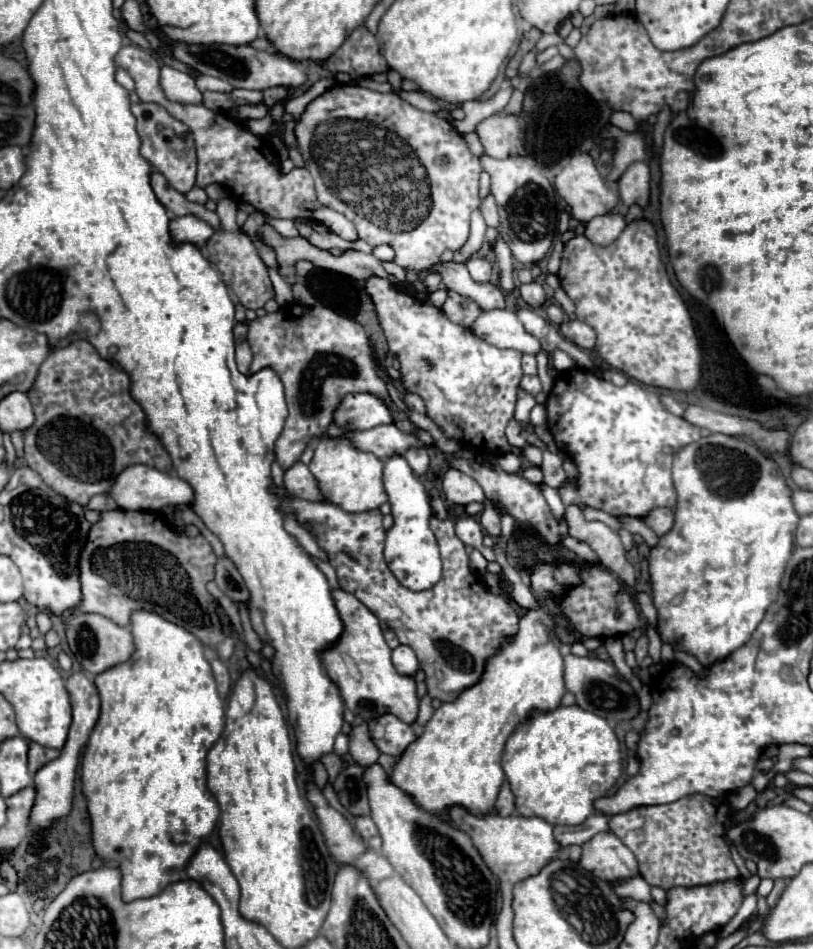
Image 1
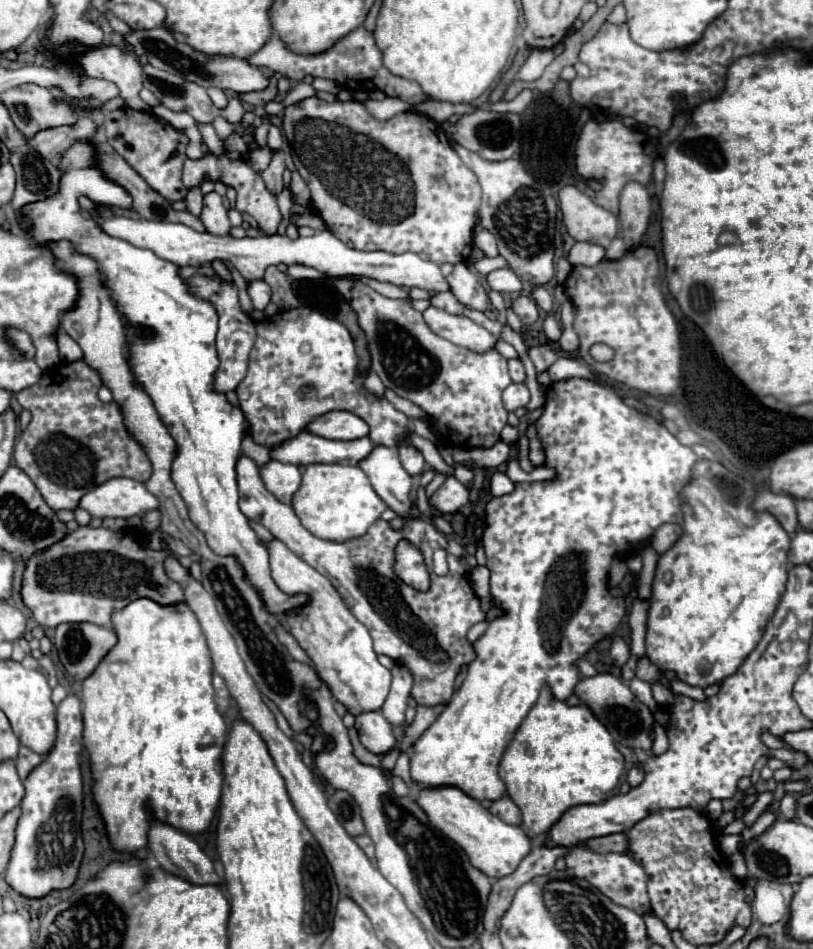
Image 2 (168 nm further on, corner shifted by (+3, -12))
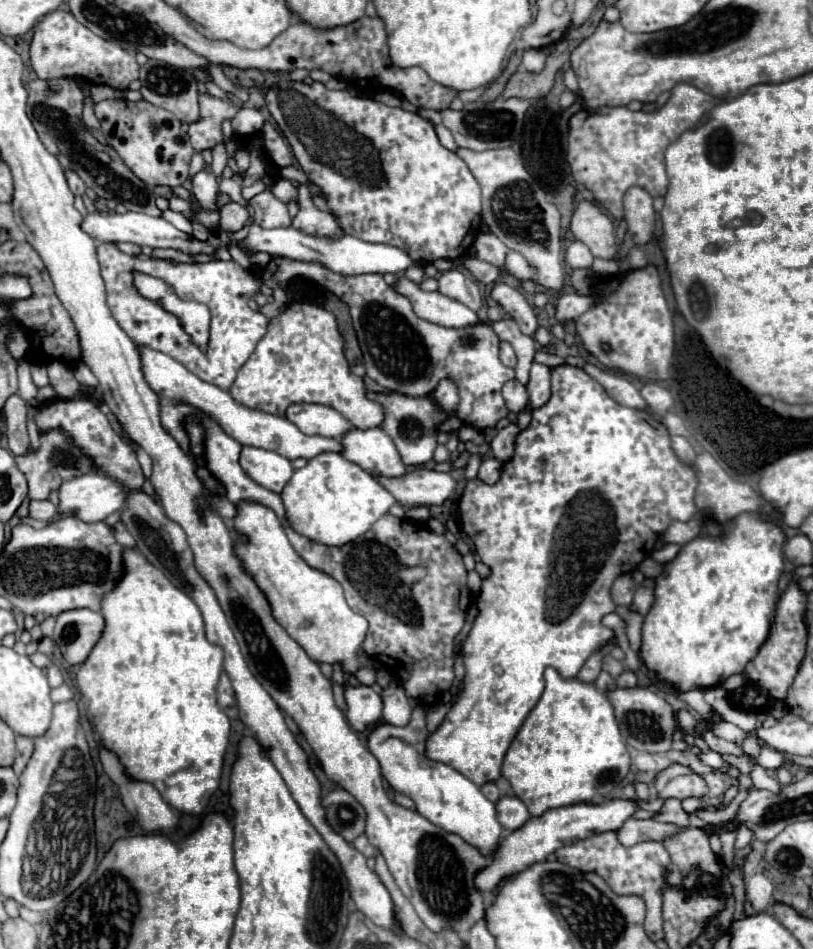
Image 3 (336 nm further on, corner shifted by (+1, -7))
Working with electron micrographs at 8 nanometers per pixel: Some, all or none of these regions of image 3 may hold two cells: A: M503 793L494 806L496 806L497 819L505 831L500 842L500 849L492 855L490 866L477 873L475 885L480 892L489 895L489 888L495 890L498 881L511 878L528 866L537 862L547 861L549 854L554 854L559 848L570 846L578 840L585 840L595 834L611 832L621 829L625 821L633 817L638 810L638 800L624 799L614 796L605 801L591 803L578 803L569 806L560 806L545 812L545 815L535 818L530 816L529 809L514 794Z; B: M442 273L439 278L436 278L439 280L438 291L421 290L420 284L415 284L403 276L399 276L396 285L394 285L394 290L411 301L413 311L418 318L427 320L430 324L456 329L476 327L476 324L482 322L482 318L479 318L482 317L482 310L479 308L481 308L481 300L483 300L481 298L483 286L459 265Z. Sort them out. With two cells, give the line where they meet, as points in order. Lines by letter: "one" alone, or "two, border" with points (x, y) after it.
A: two, border (532, 817), (513, 831), (505, 834)
B: two, border (437, 291), (464, 303), (480, 314)

